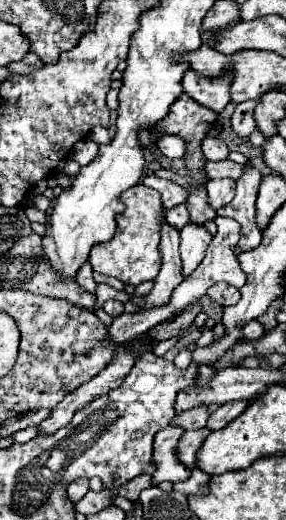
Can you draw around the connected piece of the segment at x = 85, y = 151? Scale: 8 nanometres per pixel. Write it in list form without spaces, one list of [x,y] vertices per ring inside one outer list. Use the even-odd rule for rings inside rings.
[[[84,138],[78,144],[74,144],[74,148],[70,152],[70,158],[76,160],[80,166],[84,166],[84,164],[90,164],[96,154],[98,154],[98,144],[92,142],[90,138]]]

